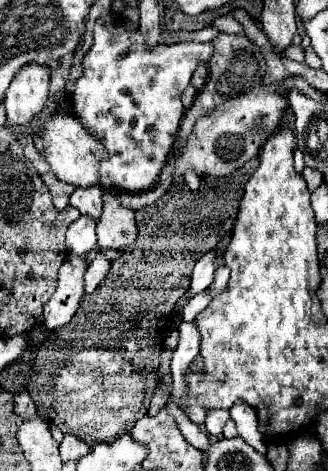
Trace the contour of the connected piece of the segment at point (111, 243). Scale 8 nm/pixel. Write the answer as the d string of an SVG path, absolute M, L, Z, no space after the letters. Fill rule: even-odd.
M105 194L103 214L97 222L97 242L101 248L127 248L137 238L135 214L117 202L115 194Z

